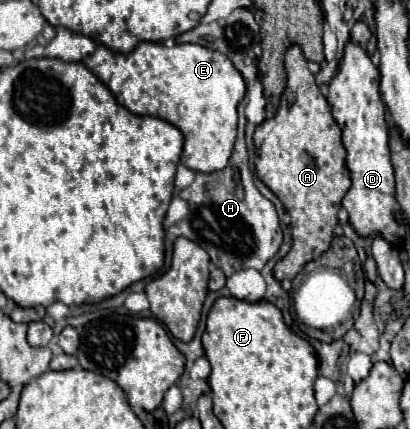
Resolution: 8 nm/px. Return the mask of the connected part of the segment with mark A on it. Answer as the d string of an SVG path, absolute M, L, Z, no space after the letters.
M291 46L289 50L287 50L287 54L285 54L285 70L287 70L287 88L285 88L285 92L283 92L283 98L281 98L281 104L279 104L279 108L277 108L277 112L275 112L275 116L273 118L269 118L269 120L265 120L263 124L259 124L257 126L257 130L255 130L255 136L253 136L253 142L255 142L255 148L259 148L259 152L257 152L257 160L255 160L255 170L257 170L257 176L259 176L259 180L283 202L283 206L285 206L285 210L291 214L291 234L293 234L293 246L291 246L291 250L289 250L289 254L281 260L281 262L277 262L275 264L275 268L273 268L273 274L275 274L275 278L277 280L285 280L285 278L289 278L289 280L293 280L295 276L297 276L297 272L307 264L307 262L311 262L311 260L315 260L315 258L319 258L327 248L329 248L329 244L331 244L331 238L333 238L333 228L337 226L337 212L339 212L339 208L341 208L341 200L343 200L343 196L347 194L347 190L349 190L349 186L351 186L351 180L349 180L349 170L347 170L347 166L345 166L345 148L343 148L343 142L341 142L341 128L337 126L337 122L333 120L333 116L331 116L331 106L329 106L329 102L327 102L327 98L319 92L319 86L315 84L315 76L309 72L309 68L307 68L307 60L305 60L305 56L303 56L303 52L301 52L301 48L299 46Z

